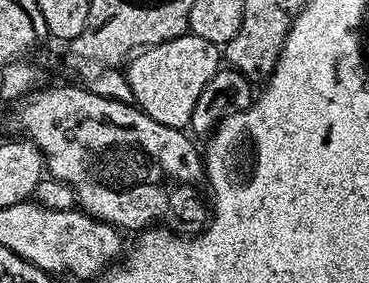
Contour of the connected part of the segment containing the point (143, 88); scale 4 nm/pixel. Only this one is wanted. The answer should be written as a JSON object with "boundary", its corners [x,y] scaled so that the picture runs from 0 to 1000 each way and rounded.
{"boundary":[[[512,117],[371,184],[336,237],[341,293],[363,332],[360,360],[393,406],[412,413],[412,428],[485,456],[512,438],[520,385],[531,385],[531,357],[542,329],[553,329],[553,300],[564,300],[593,247],[593,155],[566,152],[553,145],[553,131]]]}

